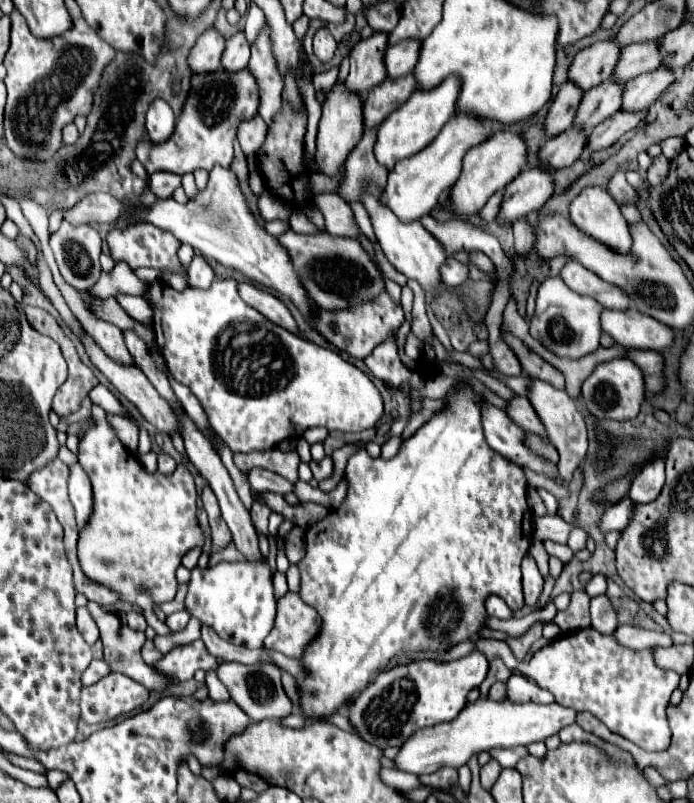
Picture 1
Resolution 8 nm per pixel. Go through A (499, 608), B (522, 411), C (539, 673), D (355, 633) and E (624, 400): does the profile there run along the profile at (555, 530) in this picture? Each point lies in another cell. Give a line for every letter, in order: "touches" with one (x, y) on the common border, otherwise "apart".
A: apart
B: apart
C: apart
D: touches (533, 527)
E: apart

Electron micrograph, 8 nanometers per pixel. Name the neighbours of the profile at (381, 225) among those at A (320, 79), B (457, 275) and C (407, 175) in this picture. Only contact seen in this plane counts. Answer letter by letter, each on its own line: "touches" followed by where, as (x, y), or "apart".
A: apart
B: touches (440, 271)
C: touches (393, 211)

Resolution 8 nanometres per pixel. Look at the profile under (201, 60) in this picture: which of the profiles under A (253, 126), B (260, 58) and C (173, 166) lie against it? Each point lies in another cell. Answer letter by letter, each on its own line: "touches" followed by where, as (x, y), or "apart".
A: apart
B: apart
C: touches (206, 71)

